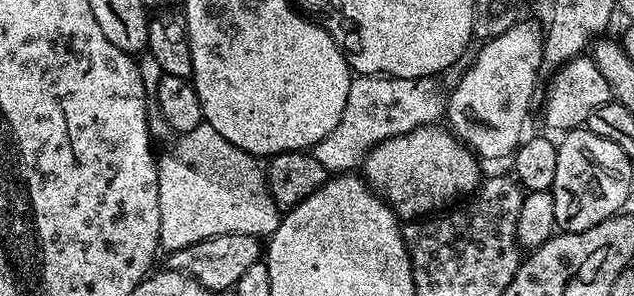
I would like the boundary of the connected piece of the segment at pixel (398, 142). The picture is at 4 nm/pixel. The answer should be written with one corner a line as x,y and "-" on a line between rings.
434,123
398,134
369,149
362,161
362,176
397,216
411,222
433,215
459,196
475,193
482,183
480,167
481,161
472,149
447,127

